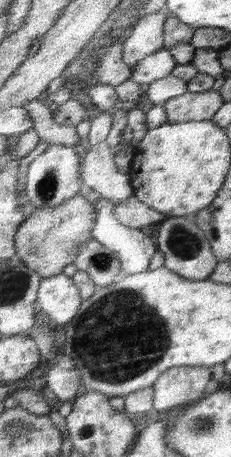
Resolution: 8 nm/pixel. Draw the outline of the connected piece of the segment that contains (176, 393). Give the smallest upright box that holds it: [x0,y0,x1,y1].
[153,367,213,411]

